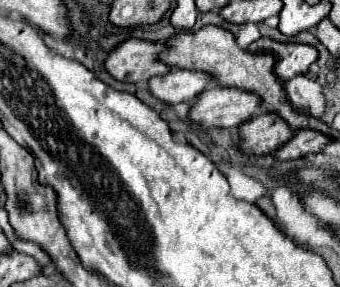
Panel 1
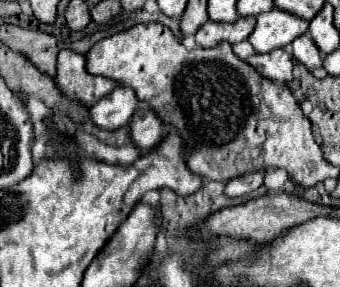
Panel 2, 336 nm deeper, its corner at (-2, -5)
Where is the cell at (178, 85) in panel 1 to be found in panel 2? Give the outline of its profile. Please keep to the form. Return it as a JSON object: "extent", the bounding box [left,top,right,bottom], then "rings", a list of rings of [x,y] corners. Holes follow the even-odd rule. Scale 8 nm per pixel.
{"extent":[89,87,139,131],"rings":[[[115,87],[113,93],[105,95],[89,109],[89,119],[95,127],[113,131],[129,123],[137,105],[139,101],[129,87]]]}

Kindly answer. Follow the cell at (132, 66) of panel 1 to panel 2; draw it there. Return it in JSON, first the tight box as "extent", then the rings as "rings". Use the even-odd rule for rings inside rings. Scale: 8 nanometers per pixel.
{"extent":[55,49,117,107],"rings":[[[67,49],[57,55],[55,85],[67,99],[79,101],[79,105],[85,107],[91,107],[101,95],[107,95],[117,87],[111,79],[89,75],[85,71],[85,55]]]}

